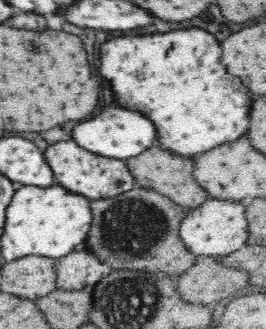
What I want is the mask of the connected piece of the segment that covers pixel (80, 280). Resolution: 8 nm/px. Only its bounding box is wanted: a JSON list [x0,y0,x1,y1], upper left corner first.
[56,253,110,291]

